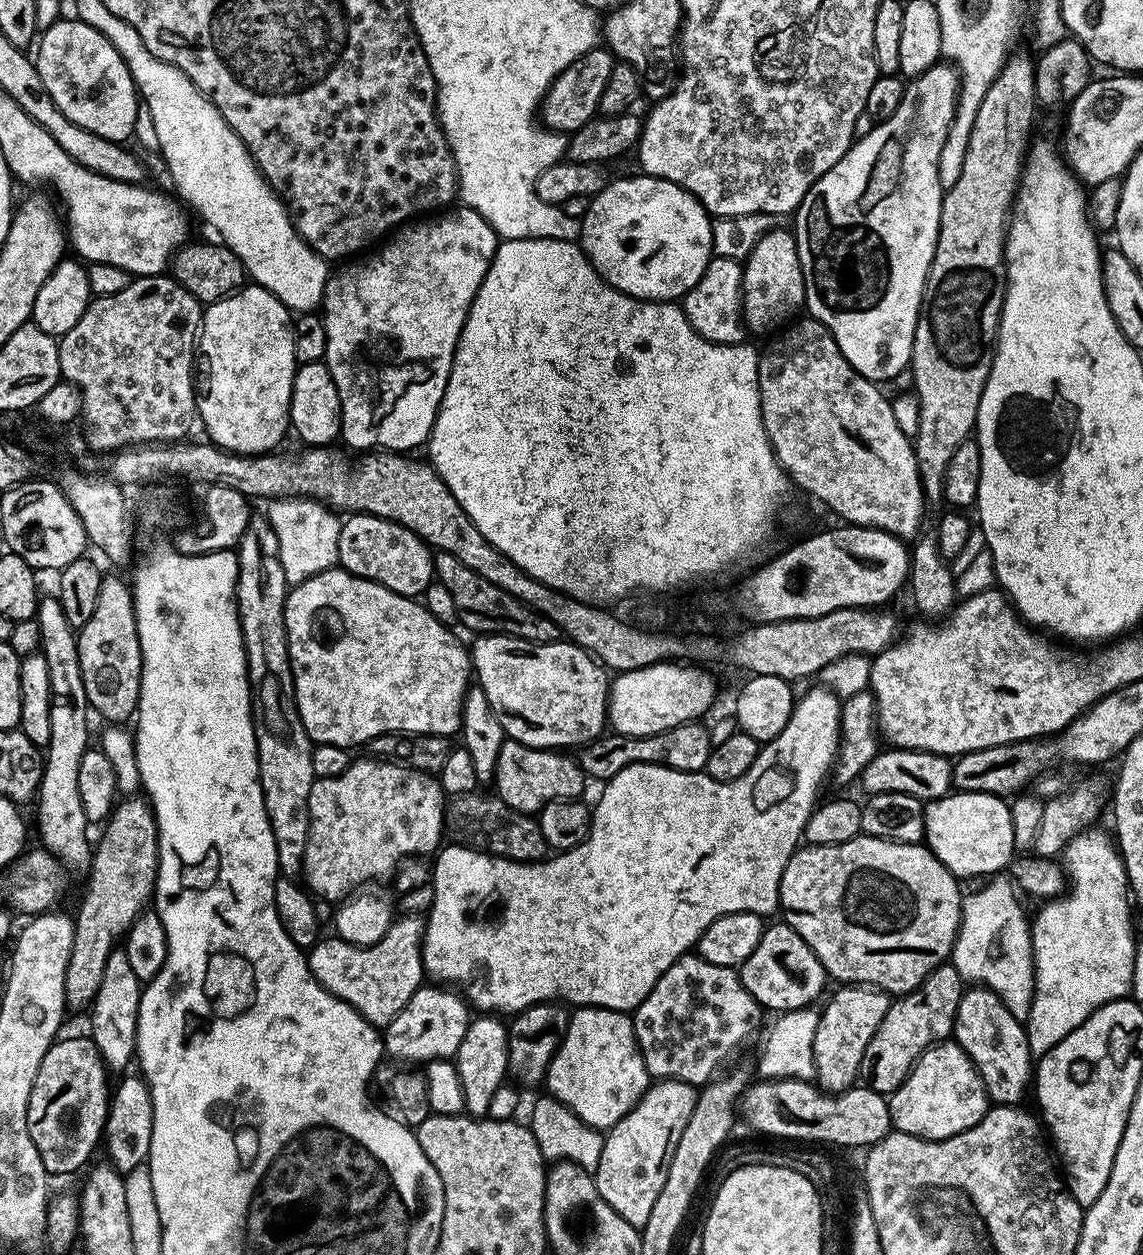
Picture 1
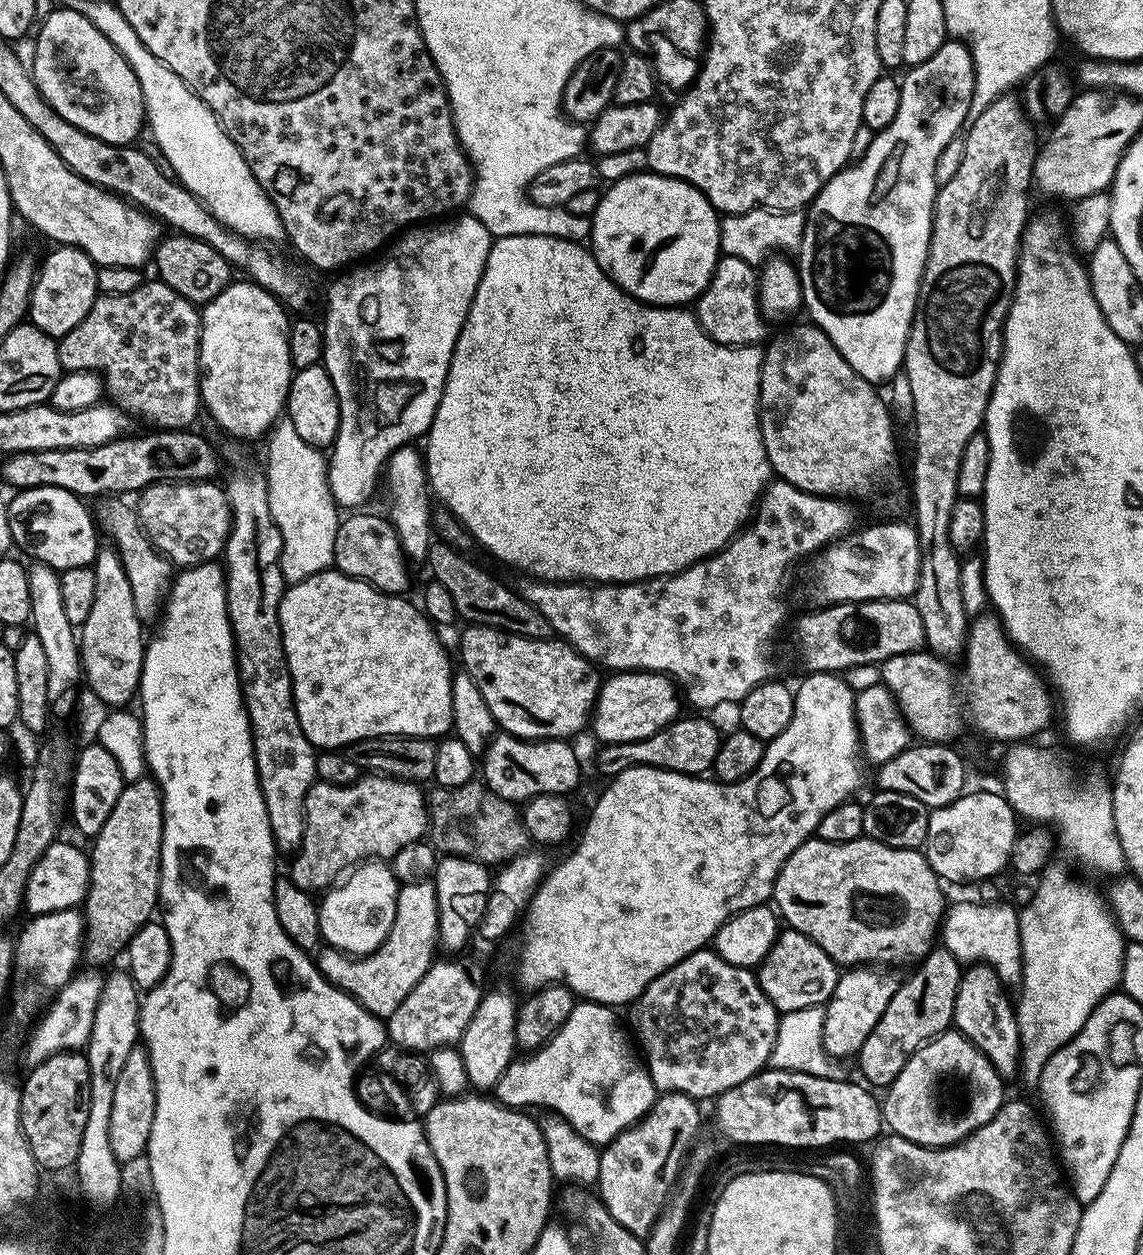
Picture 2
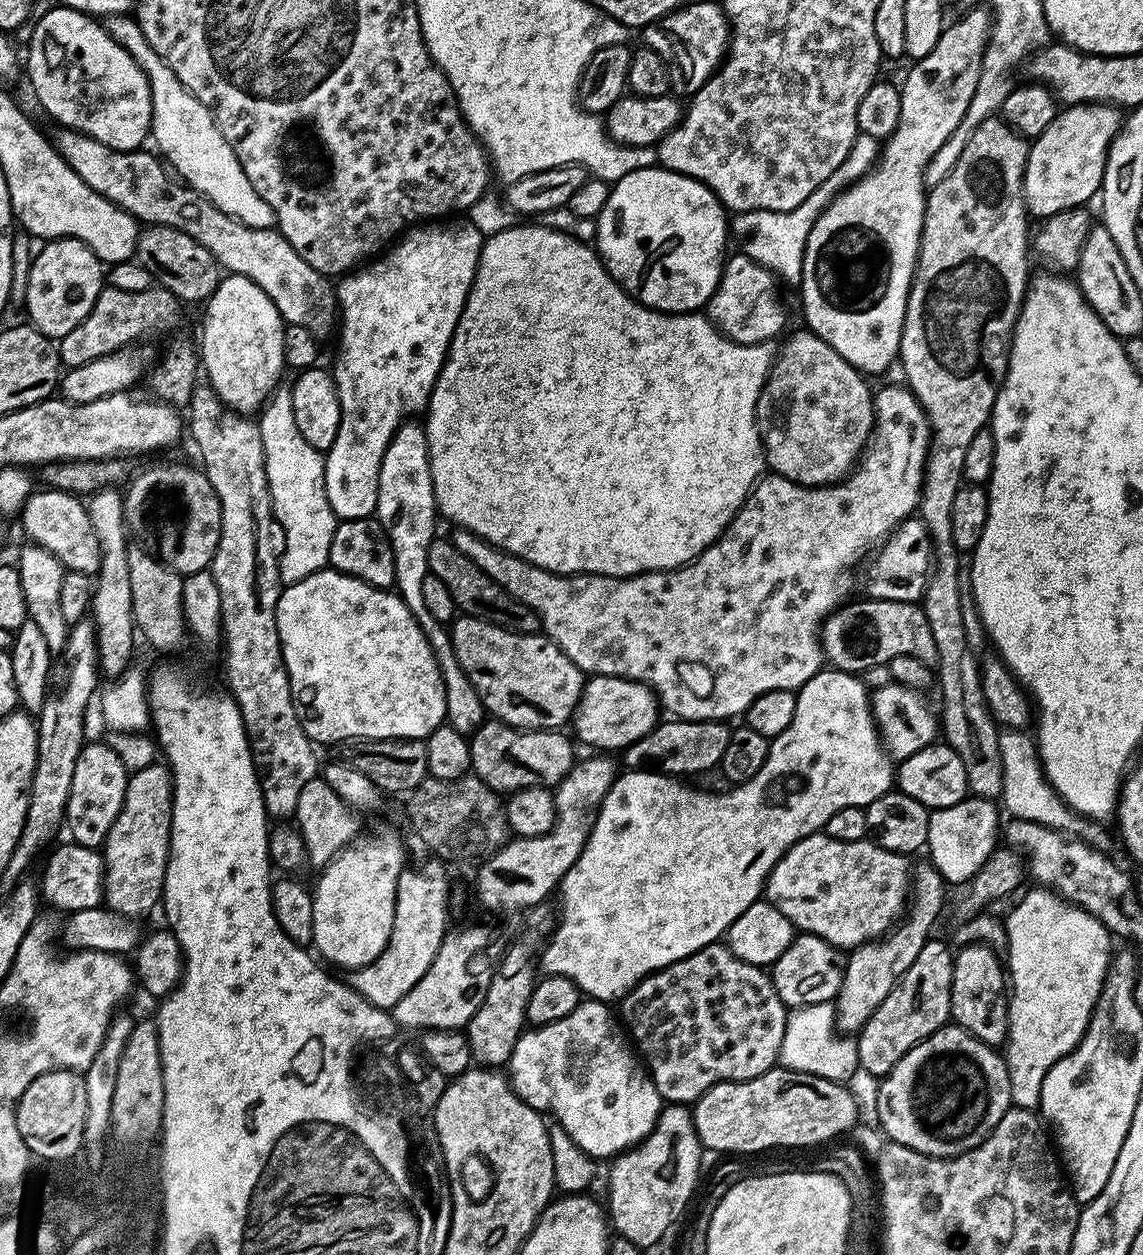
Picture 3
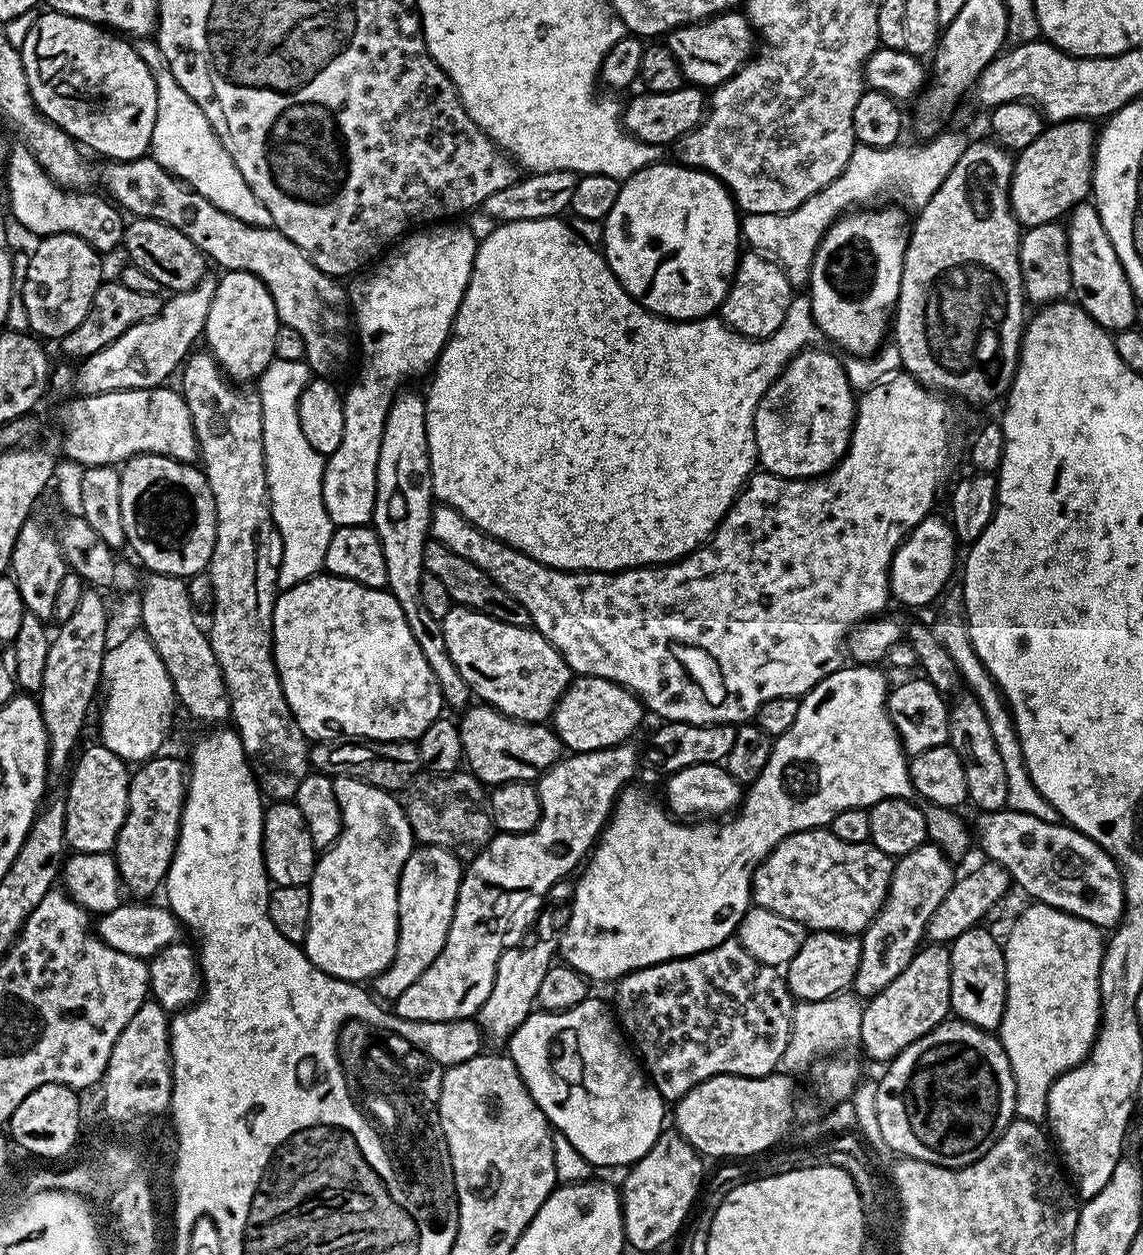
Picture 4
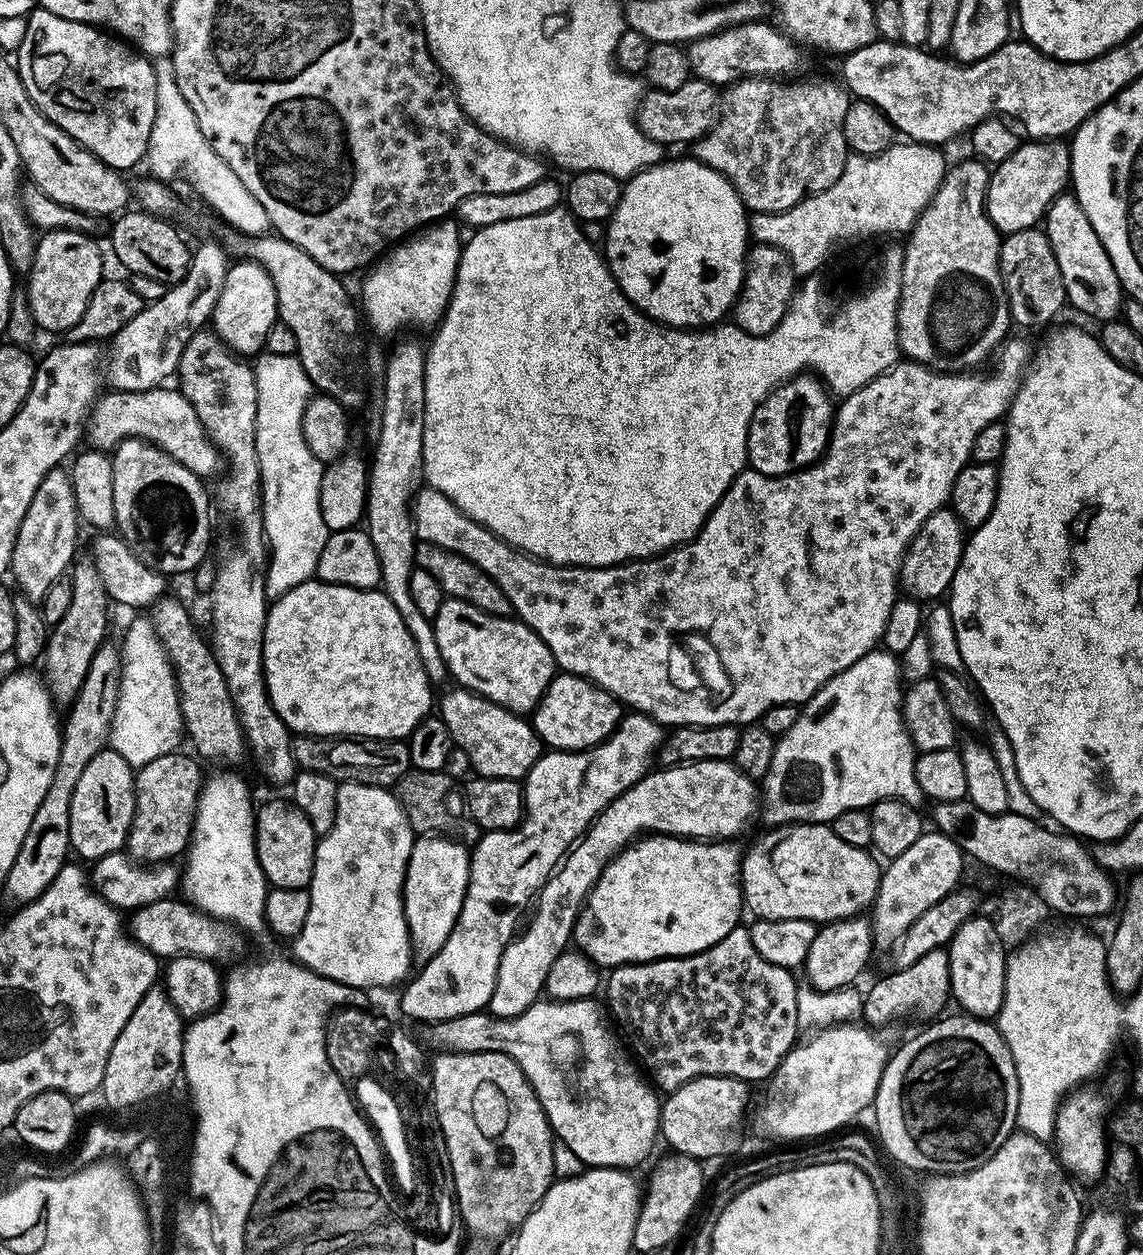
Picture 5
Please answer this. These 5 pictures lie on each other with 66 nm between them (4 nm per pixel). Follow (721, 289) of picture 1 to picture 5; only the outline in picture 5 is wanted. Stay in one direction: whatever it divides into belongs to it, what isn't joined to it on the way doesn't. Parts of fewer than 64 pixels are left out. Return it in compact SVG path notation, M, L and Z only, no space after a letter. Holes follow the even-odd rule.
M753 243L748 250L744 285L734 305L734 322L751 336L770 334L782 322L797 287L798 277L790 266L790 258L774 246Z

